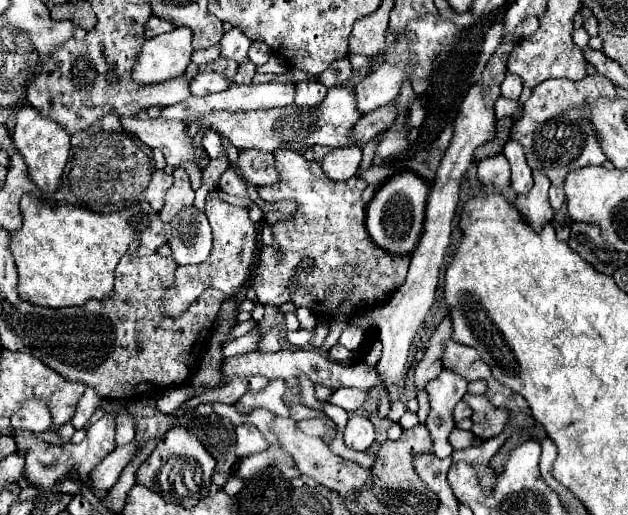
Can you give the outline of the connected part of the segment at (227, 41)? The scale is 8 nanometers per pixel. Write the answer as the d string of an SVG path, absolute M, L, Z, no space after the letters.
M234 27L228 33L224 33L220 39L220 57L234 59L236 63L244 63L248 59L250 45L252 41L240 29Z

